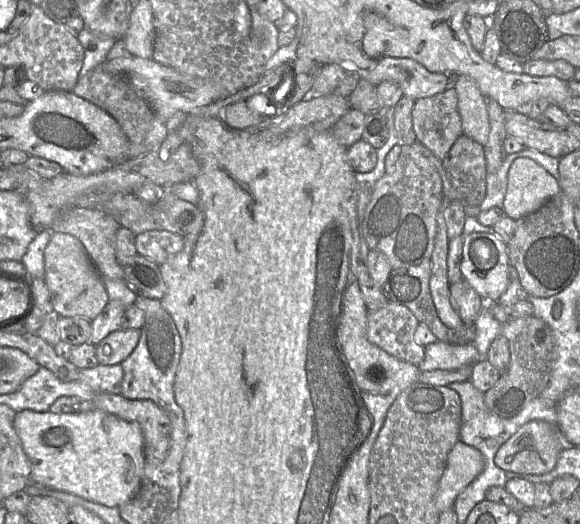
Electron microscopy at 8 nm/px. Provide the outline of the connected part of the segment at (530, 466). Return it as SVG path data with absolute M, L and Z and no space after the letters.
M533 420L522 425L497 450L494 456L495 465L504 471L520 474L541 475L549 473L556 466L563 450L558 442L556 429L557 427L542 420Z

